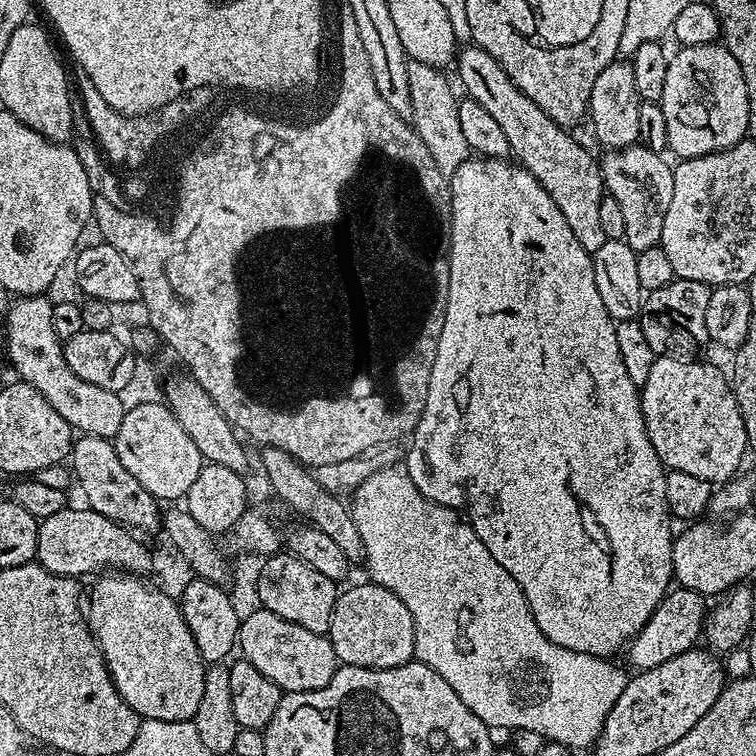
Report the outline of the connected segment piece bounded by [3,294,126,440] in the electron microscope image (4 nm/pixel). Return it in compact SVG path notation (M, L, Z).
M43 294L22 296L11 301L3 317L5 319L4 336L8 339L8 360L12 363L13 370L20 375L17 377L23 383L34 386L34 390L38 390L38 394L42 394L42 398L46 398L46 402L50 402L50 406L54 406L54 410L58 410L58 414L66 418L66 422L73 430L85 436L112 440L118 434L118 426L122 426L126 404L120 401L121 397L117 393L102 390L102 386L90 386L90 382L82 382L82 378L78 378L78 374L74 374L74 370L66 366L64 345L54 330L54 310L52 308L54 304L47 298L48 296Z

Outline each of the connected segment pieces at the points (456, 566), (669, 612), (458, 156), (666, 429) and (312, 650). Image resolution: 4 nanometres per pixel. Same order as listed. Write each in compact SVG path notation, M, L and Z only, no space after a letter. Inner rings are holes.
M382 466L374 474L370 474L370 478L366 478L366 482L362 482L362 486L358 486L352 493L350 511L354 518L354 526L358 526L358 535L362 538L363 567L368 568L367 579L373 584L398 594L398 598L402 598L402 602L406 604L406 610L410 610L410 618L414 620L415 659L430 666L430 670L434 670L434 674L442 674L442 678L446 678L446 682L450 682L454 694L458 694L458 698L462 698L462 702L466 702L466 706L470 706L470 710L474 710L474 714L478 714L478 718L482 718L482 722L486 722L493 730L508 728L507 730L534 731L535 734L540 734L545 741L565 744L566 747L573 750L591 749L595 745L596 739L600 737L602 726L606 722L606 714L610 714L614 702L618 702L622 690L626 690L630 679L629 673L624 673L622 669L612 664L614 662L611 659L590 654L578 654L578 650L566 650L566 646L558 646L554 642L550 642L546 638L546 634L542 634L542 630L538 630L538 622L534 622L534 614L530 614L530 606L526 602L518 582L514 582L514 578L510 578L510 574L506 574L506 570L502 570L502 566L498 566L498 562L494 562L494 554L490 554L490 550L486 550L486 546L482 546L482 538L478 538L478 534L474 534L467 519L454 508L447 508L434 503L433 500L426 499L418 490L418 486L414 486L414 482L408 477L407 467Z
M673 587L664 596L664 601L656 607L650 622L642 626L642 630L627 645L628 660L633 669L643 670L662 666L662 662L670 662L678 654L688 652L697 647L704 630L706 619L705 597L689 588Z
M417 60L411 61L408 65L408 77L410 78L410 106L412 115L410 123L416 129L418 138L426 142L426 150L434 158L438 170L445 174L451 174L462 166L470 158L470 149L466 146L466 138L462 134L462 125L458 123L458 96L452 93L448 85L445 73L441 69L423 64Z
M658 356L640 388L640 405L646 434L650 434L650 443L658 450L658 458L665 469L683 470L685 474L695 474L719 486L741 471L740 463L749 446L729 377L702 361L700 358Z
M257 607L255 611L241 619L239 655L261 674L266 674L270 682L280 687L281 693L322 690L322 686L334 678L338 667L334 646L327 635L314 634L314 630L306 630L306 626L286 622L286 618L278 618L278 614L270 614L265 608Z

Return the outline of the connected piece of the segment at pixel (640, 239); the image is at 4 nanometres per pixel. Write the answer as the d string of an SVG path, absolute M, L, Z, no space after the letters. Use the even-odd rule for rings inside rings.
M637 142L631 144L629 148L617 148L608 150L602 156L602 175L604 177L604 191L607 195L618 202L618 207L622 209L626 225L626 234L624 235L627 242L635 252L650 250L659 245L662 238L662 225L666 222L666 209L670 207L670 198L674 195L674 174L672 173L673 165L667 164L665 158L659 152L651 152L643 144Z

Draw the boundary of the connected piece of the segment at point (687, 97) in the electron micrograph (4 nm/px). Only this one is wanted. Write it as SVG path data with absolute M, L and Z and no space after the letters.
M723 43L680 48L671 53L666 70L666 90L659 100L666 114L667 151L689 160L711 152L724 152L745 139L748 131L746 78Z

